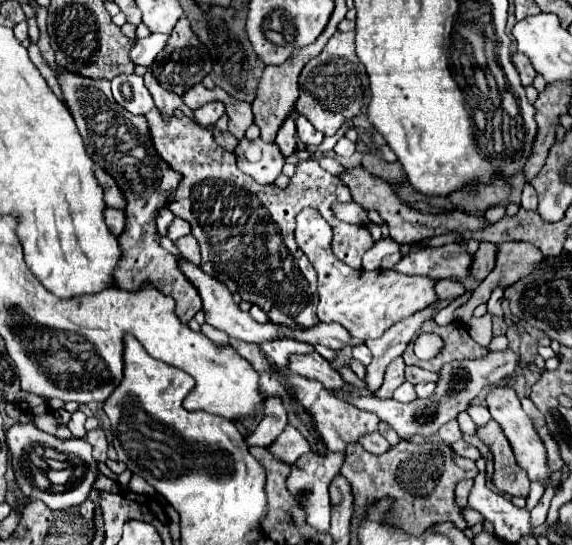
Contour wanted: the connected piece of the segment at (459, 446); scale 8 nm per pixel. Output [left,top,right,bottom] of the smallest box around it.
[450,439,482,461]

